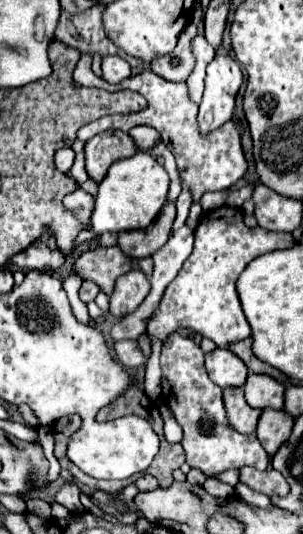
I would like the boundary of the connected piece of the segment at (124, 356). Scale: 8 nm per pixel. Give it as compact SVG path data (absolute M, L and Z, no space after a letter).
M135 339L117 341L117 343L115 343L115 355L117 355L117 359L119 359L125 367L129 367L129 369L139 367L139 365L143 367L145 361L147 361Z

